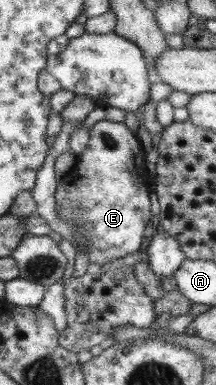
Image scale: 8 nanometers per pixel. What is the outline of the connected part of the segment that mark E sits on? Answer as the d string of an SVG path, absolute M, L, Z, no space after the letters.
M98 120L88 128L86 151L77 155L74 167L65 175L63 183L58 183L55 197L57 217L64 222L76 221L78 231L82 231L88 241L89 263L102 265L112 260L134 254L140 249L142 231L150 219L150 179L145 168L145 152L134 132L128 130L122 121Z

